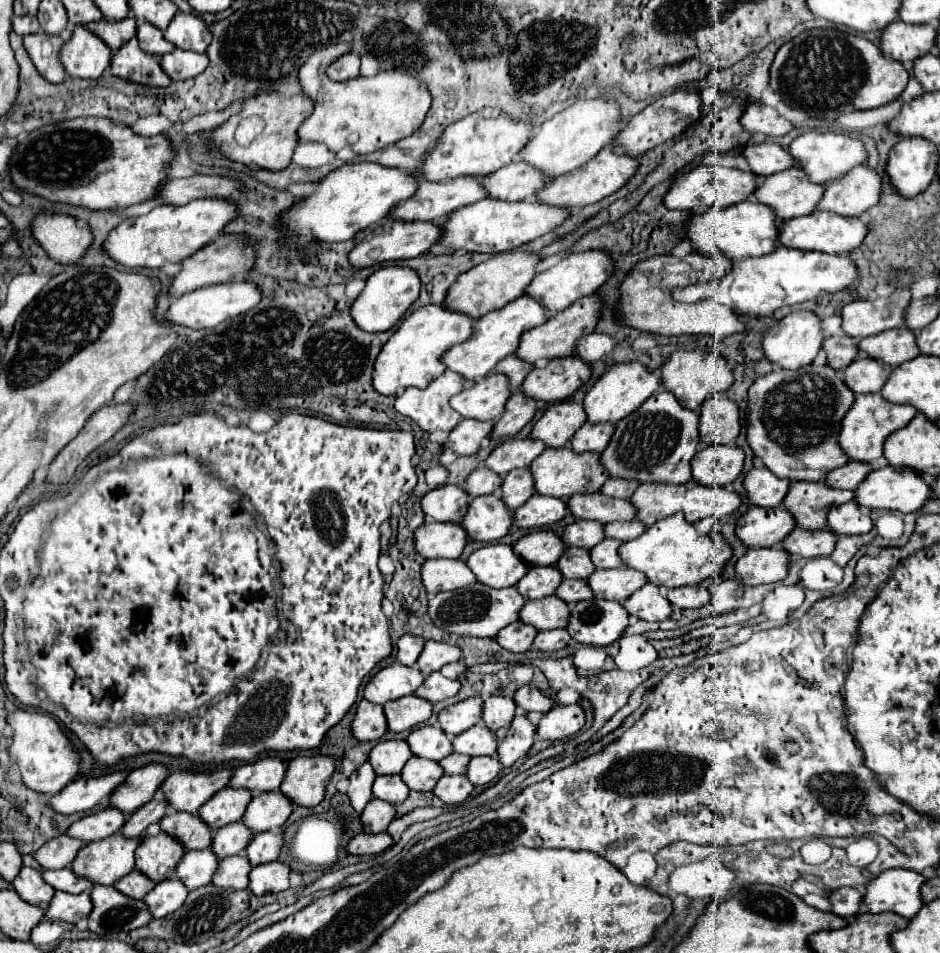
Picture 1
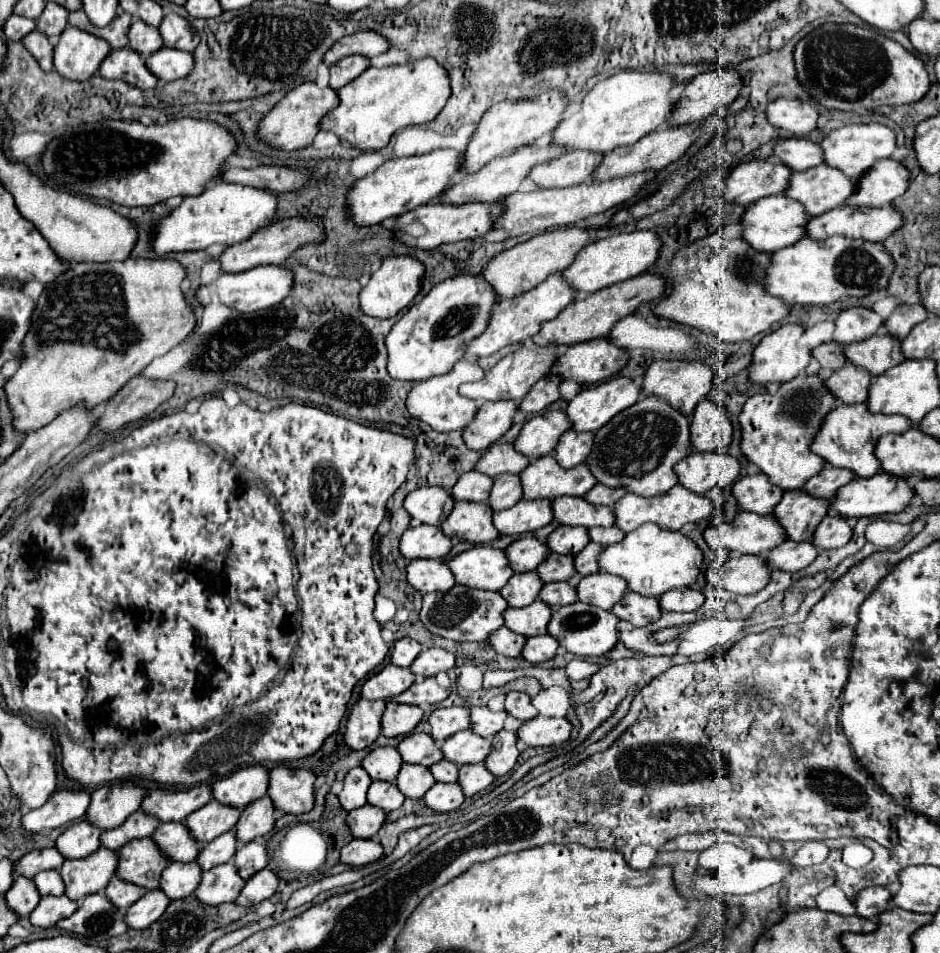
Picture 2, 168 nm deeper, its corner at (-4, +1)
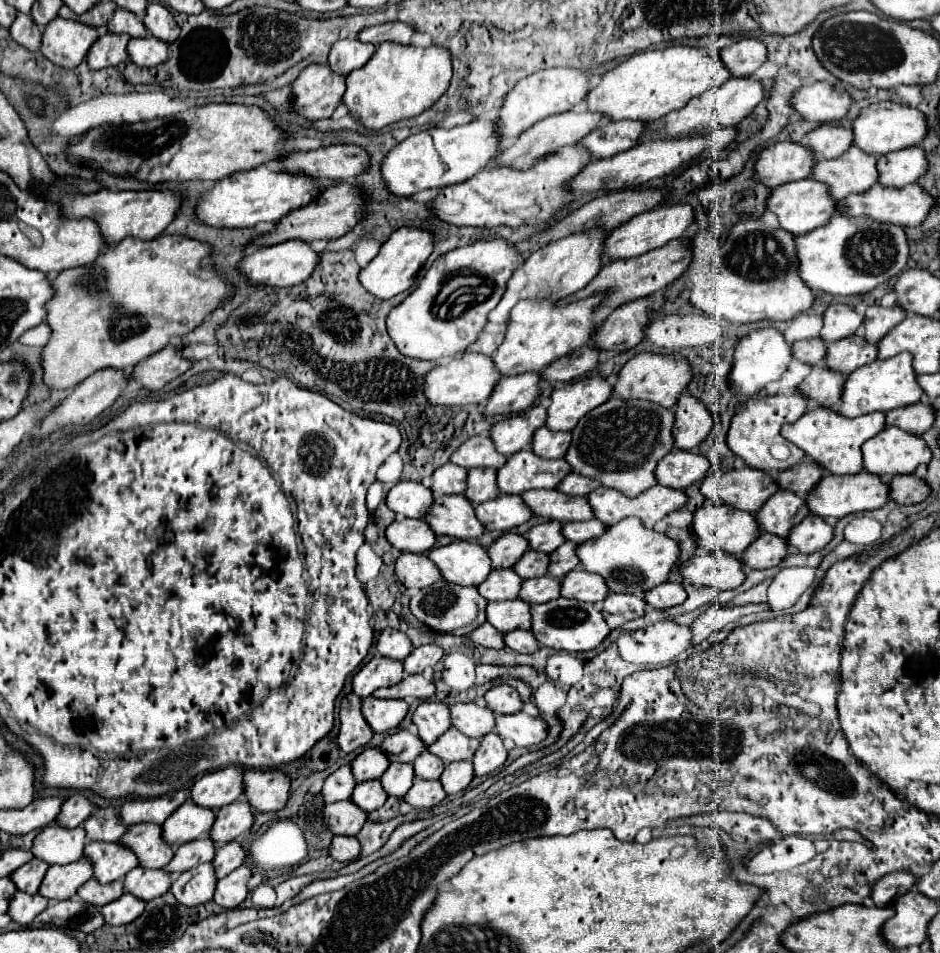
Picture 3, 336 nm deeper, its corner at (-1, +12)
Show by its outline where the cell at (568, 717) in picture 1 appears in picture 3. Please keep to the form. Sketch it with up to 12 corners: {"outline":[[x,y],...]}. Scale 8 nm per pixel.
{"outline":[[525,712],[497,716],[497,734],[513,746],[547,738],[543,718]]}

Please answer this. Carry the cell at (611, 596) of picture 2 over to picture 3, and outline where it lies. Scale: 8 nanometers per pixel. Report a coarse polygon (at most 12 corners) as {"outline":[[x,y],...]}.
{"outline":[[573,570],[561,582],[561,596],[601,602],[609,594],[599,574]]}

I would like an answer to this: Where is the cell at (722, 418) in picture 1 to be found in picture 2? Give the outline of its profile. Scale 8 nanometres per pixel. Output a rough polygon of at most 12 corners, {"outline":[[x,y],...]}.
{"outline":[[704,399],[690,417],[690,443],[700,453],[724,453],[732,423]]}

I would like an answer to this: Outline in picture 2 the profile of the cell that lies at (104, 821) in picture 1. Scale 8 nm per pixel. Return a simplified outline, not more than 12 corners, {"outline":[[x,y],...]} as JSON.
{"outline":[[86,821],[70,825],[56,849],[64,859],[98,851],[100,829]]}

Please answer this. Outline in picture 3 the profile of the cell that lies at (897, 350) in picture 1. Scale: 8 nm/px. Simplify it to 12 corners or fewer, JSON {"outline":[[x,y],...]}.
{"outline":[[853,334],[827,346],[827,366],[843,374],[871,364],[877,344]]}

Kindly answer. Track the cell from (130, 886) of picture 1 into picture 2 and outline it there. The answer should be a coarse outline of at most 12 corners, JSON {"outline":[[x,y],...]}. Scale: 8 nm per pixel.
{"outline":[[112,877],[104,889],[116,909],[128,909],[146,893]]}

